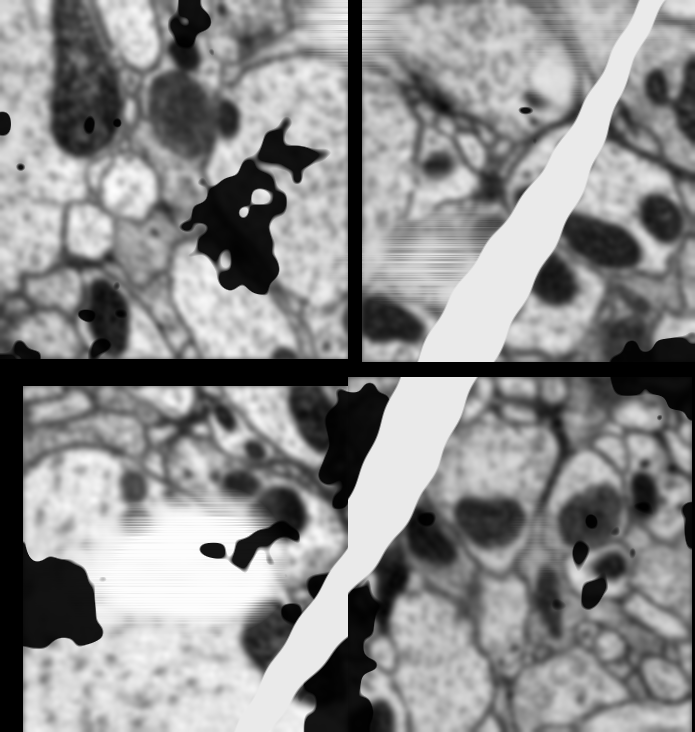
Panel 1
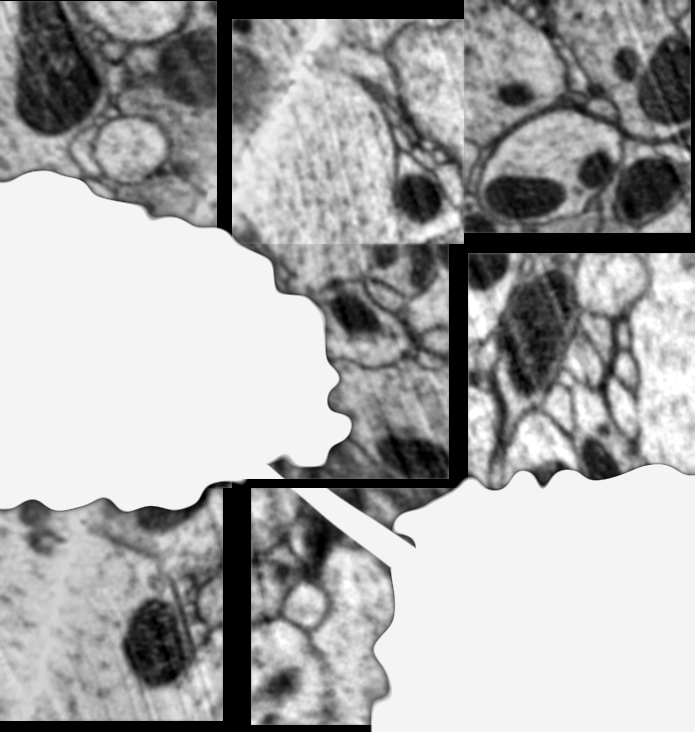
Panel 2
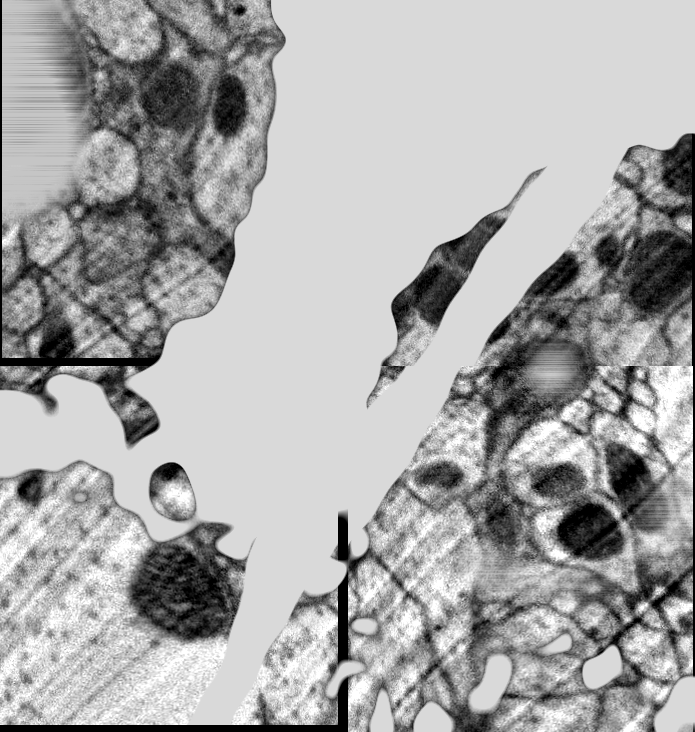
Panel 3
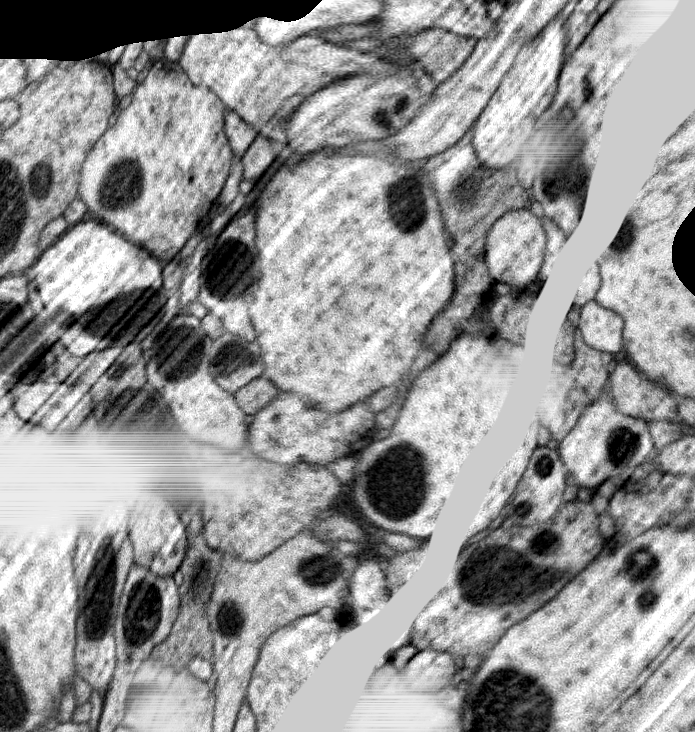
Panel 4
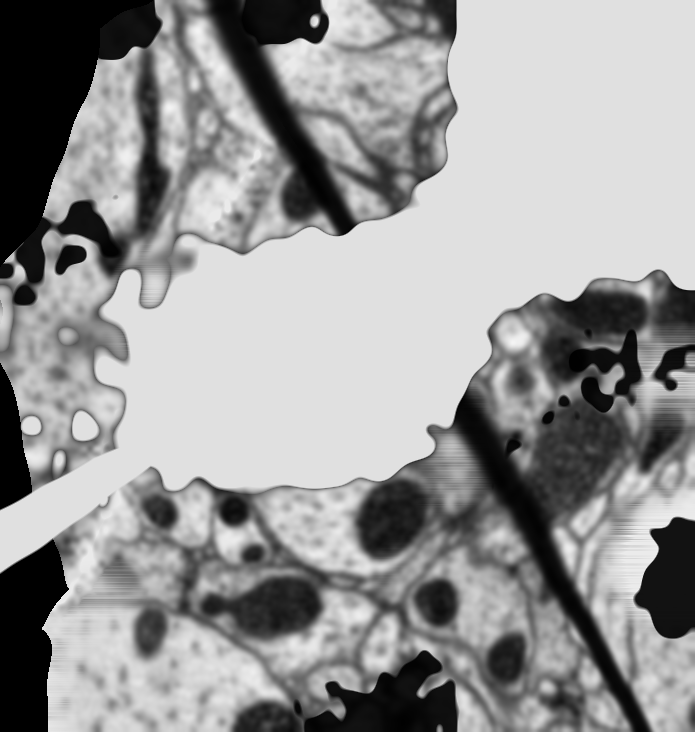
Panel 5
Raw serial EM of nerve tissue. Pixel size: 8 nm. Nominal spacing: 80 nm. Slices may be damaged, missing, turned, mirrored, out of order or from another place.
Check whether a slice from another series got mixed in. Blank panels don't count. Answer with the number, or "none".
none

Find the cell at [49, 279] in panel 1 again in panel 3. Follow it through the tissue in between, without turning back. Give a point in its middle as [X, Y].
[19, 309]

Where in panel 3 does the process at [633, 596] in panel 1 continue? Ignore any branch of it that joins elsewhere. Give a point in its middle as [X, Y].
[684, 616]

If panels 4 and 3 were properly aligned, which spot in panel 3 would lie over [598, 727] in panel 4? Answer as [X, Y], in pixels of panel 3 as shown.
[86, 623]

